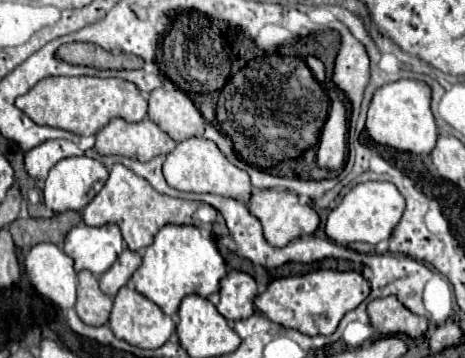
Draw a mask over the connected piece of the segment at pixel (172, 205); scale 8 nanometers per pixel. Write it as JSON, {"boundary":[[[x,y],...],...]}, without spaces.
{"boundary":[[[116,163],[110,169],[110,177],[104,183],[102,191],[86,205],[84,223],[96,225],[96,227],[106,225],[106,223],[116,223],[122,229],[122,237],[128,249],[138,251],[138,249],[148,247],[154,235],[158,233],[158,229],[162,229],[168,223],[192,225],[198,205],[200,205],[198,201],[182,201],[182,199],[174,199],[168,195],[160,195],[146,179],[138,177],[128,167]]]}

